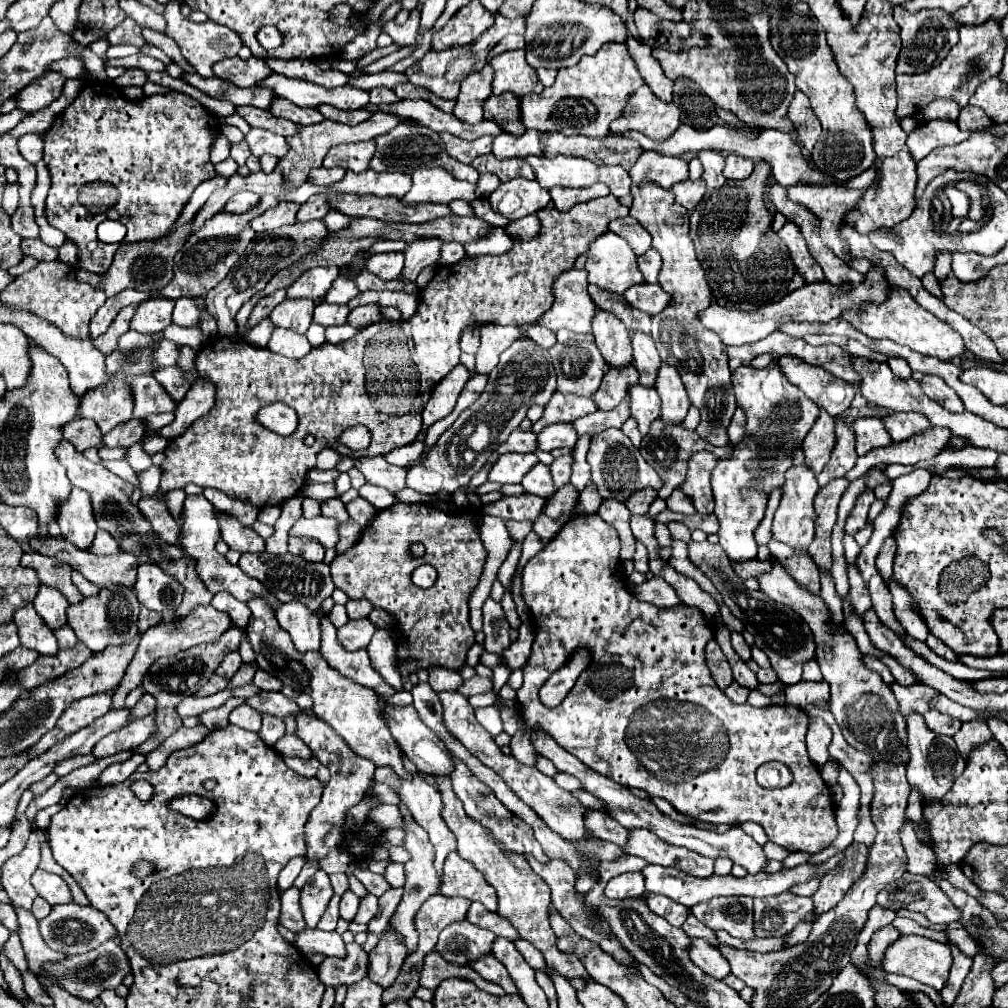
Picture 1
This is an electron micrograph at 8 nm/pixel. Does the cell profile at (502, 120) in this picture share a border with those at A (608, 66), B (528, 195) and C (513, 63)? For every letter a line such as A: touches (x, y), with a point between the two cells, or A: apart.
A: touches (520, 115)
B: apart
C: touches (506, 92)

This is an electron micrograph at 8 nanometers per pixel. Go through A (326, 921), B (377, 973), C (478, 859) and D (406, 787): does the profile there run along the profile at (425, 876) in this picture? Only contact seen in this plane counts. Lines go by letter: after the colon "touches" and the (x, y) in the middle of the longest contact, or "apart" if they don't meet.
A: apart
B: touches (400, 939)
C: apart
D: touches (430, 842)

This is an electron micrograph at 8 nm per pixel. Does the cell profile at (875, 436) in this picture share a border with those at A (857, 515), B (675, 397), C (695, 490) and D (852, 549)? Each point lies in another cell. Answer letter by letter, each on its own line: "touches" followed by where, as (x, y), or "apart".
A: apart
B: apart
C: apart
D: apart

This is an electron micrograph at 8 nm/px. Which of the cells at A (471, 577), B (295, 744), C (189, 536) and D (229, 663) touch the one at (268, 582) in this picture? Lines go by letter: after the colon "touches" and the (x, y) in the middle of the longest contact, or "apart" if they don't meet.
A: touches (331, 577)
B: apart
C: touches (260, 582)
D: apart

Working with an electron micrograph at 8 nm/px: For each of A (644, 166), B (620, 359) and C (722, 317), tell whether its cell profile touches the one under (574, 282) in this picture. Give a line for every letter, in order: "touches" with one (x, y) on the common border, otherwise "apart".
A: apart
B: touches (591, 321)
C: apart

